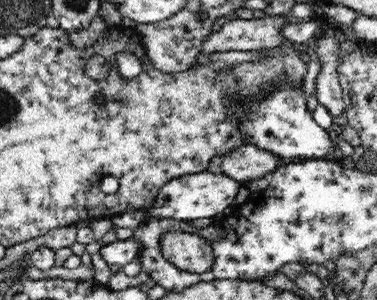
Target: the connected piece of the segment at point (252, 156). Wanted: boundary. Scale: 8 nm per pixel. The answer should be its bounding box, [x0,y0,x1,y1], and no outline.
[219,144,279,183]

